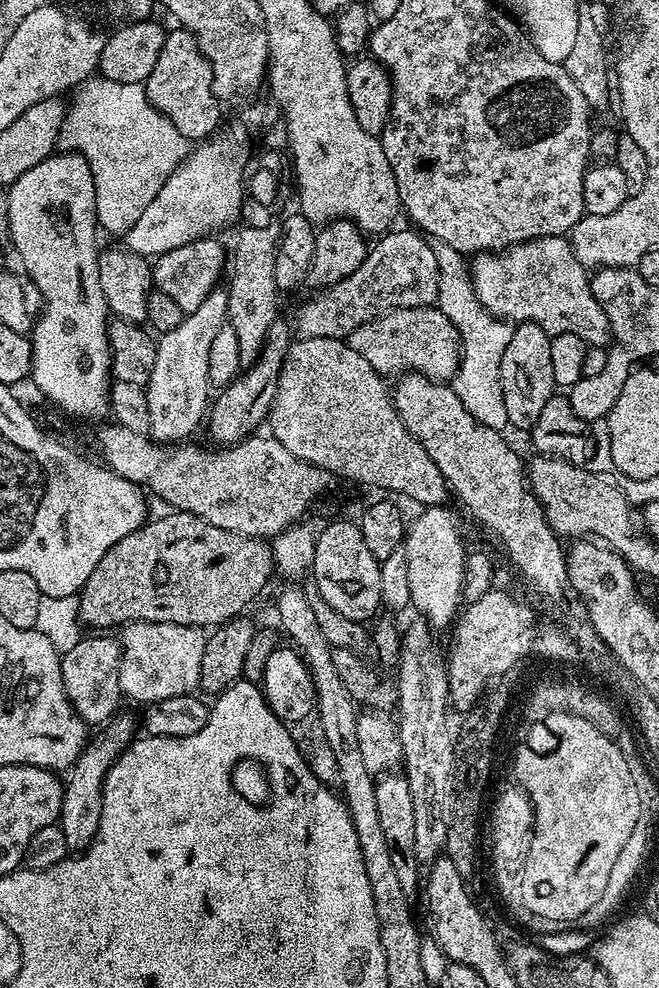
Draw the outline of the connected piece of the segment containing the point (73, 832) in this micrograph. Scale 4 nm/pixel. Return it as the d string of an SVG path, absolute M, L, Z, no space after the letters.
M117 714L99 729L96 737L89 739L84 749L75 757L76 765L72 773L66 776L62 810L59 826L66 834L69 849L83 850L89 848L92 839L98 834L98 822L102 822L102 802L104 801L104 779L114 766L116 759L126 751L138 732L138 724L125 714Z

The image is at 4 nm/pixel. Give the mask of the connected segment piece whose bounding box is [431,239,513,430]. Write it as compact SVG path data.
M433 239L431 245L434 258L438 262L438 274L440 275L435 307L440 308L442 314L446 314L446 318L450 318L450 322L456 324L460 335L460 365L456 375L450 381L450 386L458 394L458 398L462 398L462 406L466 406L466 410L470 410L470 414L474 414L474 418L482 422L482 426L490 426L497 430L507 429L509 422L506 418L506 402L502 399L500 367L502 366L502 354L506 354L506 346L512 337L513 325L507 320L499 320L497 316L490 314L490 310L486 310L486 306L482 306L472 285L472 273L465 253L454 250L454 246L446 246L446 242L437 239Z

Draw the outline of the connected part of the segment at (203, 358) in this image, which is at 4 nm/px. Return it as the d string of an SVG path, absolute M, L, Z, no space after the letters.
M217 286L202 301L198 310L187 313L184 320L174 330L163 333L156 340L154 354L154 370L150 370L150 378L146 385L146 402L150 406L150 426L147 435L151 439L165 445L173 442L184 442L196 427L201 427L206 416L206 409L210 404L210 385L208 383L208 366L210 364L210 342L214 342L215 335L228 319L228 293L223 287Z

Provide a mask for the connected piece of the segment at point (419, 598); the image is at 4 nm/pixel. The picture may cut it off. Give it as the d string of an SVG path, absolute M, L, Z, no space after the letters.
M428 506L416 521L409 523L403 542L403 550L406 554L406 566L410 566L410 598L411 607L417 608L419 615L432 625L433 629L447 629L456 620L462 608L464 595L464 561L466 548L464 540L460 537L460 528L456 525L456 516L448 509L448 506Z

